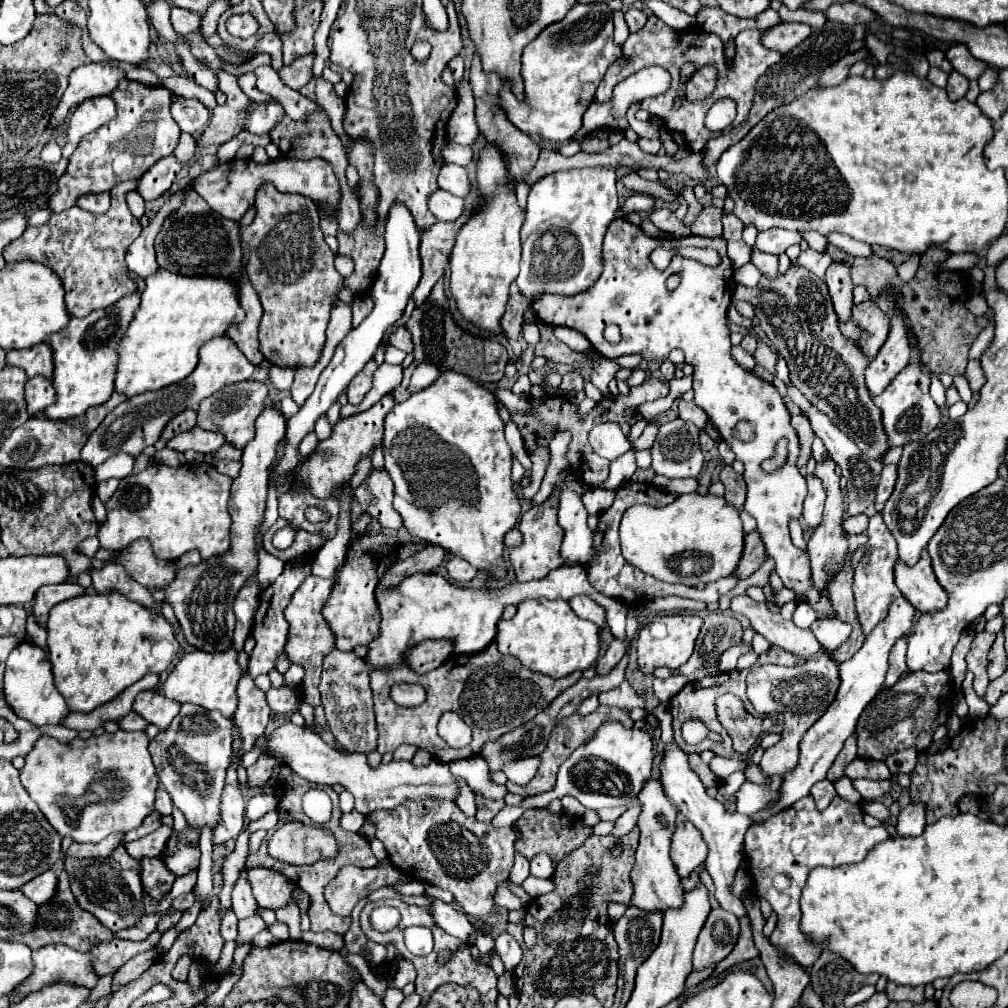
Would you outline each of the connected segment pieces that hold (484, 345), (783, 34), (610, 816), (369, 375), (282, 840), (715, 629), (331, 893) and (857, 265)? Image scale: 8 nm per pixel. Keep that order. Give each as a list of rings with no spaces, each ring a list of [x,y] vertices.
[[[439,280],[439,284],[433,288],[427,302],[421,308],[413,310],[411,318],[405,324],[409,326],[409,332],[413,334],[415,360],[407,370],[403,370],[403,382],[399,386],[401,392],[397,392],[397,388],[393,390],[393,396],[397,402],[403,402],[411,394],[431,386],[443,370],[463,372],[463,374],[475,378],[477,382],[499,382],[503,378],[505,366],[509,362],[507,350],[499,342],[481,340],[467,332],[463,334],[463,330],[455,326],[453,318],[449,314],[449,302],[447,302],[447,296],[443,290],[443,280]]]
[[[783,22],[783,24],[777,24],[763,34],[763,44],[771,50],[787,54],[795,46],[799,46],[799,42],[803,42],[803,38],[807,38],[809,34],[811,34],[811,28],[807,24],[787,24],[787,22]]]
[[[615,807],[615,808],[602,808],[597,811],[597,814],[602,821],[613,821],[615,822],[619,816],[621,816],[626,811],[625,807]]]
[[[371,360],[365,364],[365,368],[351,380],[351,384],[347,386],[347,398],[349,398],[349,404],[361,404],[363,398],[367,396],[367,392],[371,390],[371,384],[373,384],[373,372],[377,370],[377,364]]]
[[[287,822],[271,836],[269,854],[285,863],[312,865],[325,858],[335,858],[339,846],[335,836],[325,828]]]
[[[709,614],[705,616],[705,624],[695,642],[693,656],[681,668],[673,670],[673,674],[687,676],[689,682],[697,682],[699,678],[707,678],[711,674],[721,674],[719,658],[725,650],[739,644],[743,638],[743,626],[733,616]]]
[[[389,858],[381,860],[373,868],[357,868],[345,866],[339,870],[335,880],[325,888],[325,900],[329,902],[331,910],[339,916],[349,916],[355,904],[369,896],[373,890],[401,882],[403,872],[395,870],[389,864]]]
[[[879,256],[855,258],[851,264],[853,284],[865,286],[873,300],[881,300],[881,294],[883,294],[887,298],[887,304],[891,310],[901,310],[903,296],[893,284],[895,276],[897,276],[895,266]]]

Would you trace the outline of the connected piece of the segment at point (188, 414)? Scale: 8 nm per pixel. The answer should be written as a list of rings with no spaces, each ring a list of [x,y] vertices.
[[[185,410],[185,412],[181,412],[179,416],[175,416],[175,418],[165,426],[165,430],[163,430],[161,438],[171,440],[171,438],[175,438],[175,434],[181,434],[181,432],[193,430],[193,428],[197,426],[195,416],[197,416],[197,412],[195,412],[195,410]]]

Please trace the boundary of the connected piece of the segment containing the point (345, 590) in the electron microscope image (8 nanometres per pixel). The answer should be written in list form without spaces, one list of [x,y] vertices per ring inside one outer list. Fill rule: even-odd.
[[[357,536],[355,542],[347,550],[347,558],[343,568],[337,574],[337,582],[333,586],[333,592],[323,608],[323,616],[327,618],[327,624],[337,636],[337,648],[339,650],[353,650],[359,644],[369,644],[379,636],[379,608],[375,602],[375,588],[381,580],[381,574],[385,570],[379,568],[381,558],[391,558],[391,564],[397,560],[397,546],[399,540],[393,536]]]

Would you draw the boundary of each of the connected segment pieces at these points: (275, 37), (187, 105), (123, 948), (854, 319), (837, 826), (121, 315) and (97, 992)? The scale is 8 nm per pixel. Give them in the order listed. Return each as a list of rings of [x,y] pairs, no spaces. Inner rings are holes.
[[[265,34],[265,36],[257,42],[255,50],[267,52],[272,59],[271,66],[274,70],[277,70],[277,72],[283,68],[283,60],[281,60],[281,38],[279,38],[279,34]]]
[[[175,96],[171,114],[177,120],[181,132],[189,132],[191,136],[197,136],[209,122],[209,110],[197,98],[187,100],[183,96]]]
[[[154,931],[145,940],[138,942],[115,938],[111,942],[99,944],[97,948],[91,950],[93,956],[95,956],[93,966],[95,966],[95,970],[97,970],[99,976],[111,976],[135,954],[156,948],[160,938],[161,934]]]
[[[865,300],[861,304],[855,304],[855,310],[851,310],[851,318],[847,322],[839,322],[839,328],[847,338],[859,340],[869,358],[875,358],[877,350],[887,340],[891,314],[883,312],[873,300]]]
[[[807,796],[795,802],[795,806],[777,812],[767,822],[753,824],[745,834],[745,858],[749,864],[749,874],[753,878],[753,892],[759,898],[765,898],[777,914],[777,926],[769,936],[771,944],[783,950],[801,966],[809,968],[821,954],[821,946],[815,944],[813,938],[809,934],[803,934],[799,928],[799,898],[809,870],[813,866],[839,868],[863,862],[871,848],[879,842],[885,842],[887,838],[889,832],[885,826],[867,828],[863,824],[861,806],[853,806],[839,796],[835,796],[835,800],[823,812],[815,808],[813,796]]]
[[[135,290],[123,298],[115,306],[105,310],[93,310],[85,318],[71,318],[69,326],[59,334],[49,336],[49,344],[53,348],[55,374],[53,386],[57,390],[57,402],[45,410],[45,416],[51,420],[67,420],[73,416],[83,416],[87,408],[95,404],[103,404],[109,400],[115,390],[115,362],[119,354],[119,338],[127,332],[135,310],[139,310],[141,290]]]
[[[101,978],[101,980],[97,982],[97,986],[93,988],[93,992],[91,992],[89,1000],[99,1000],[99,998],[105,998],[105,996],[109,996],[109,992],[111,992],[111,980]]]

